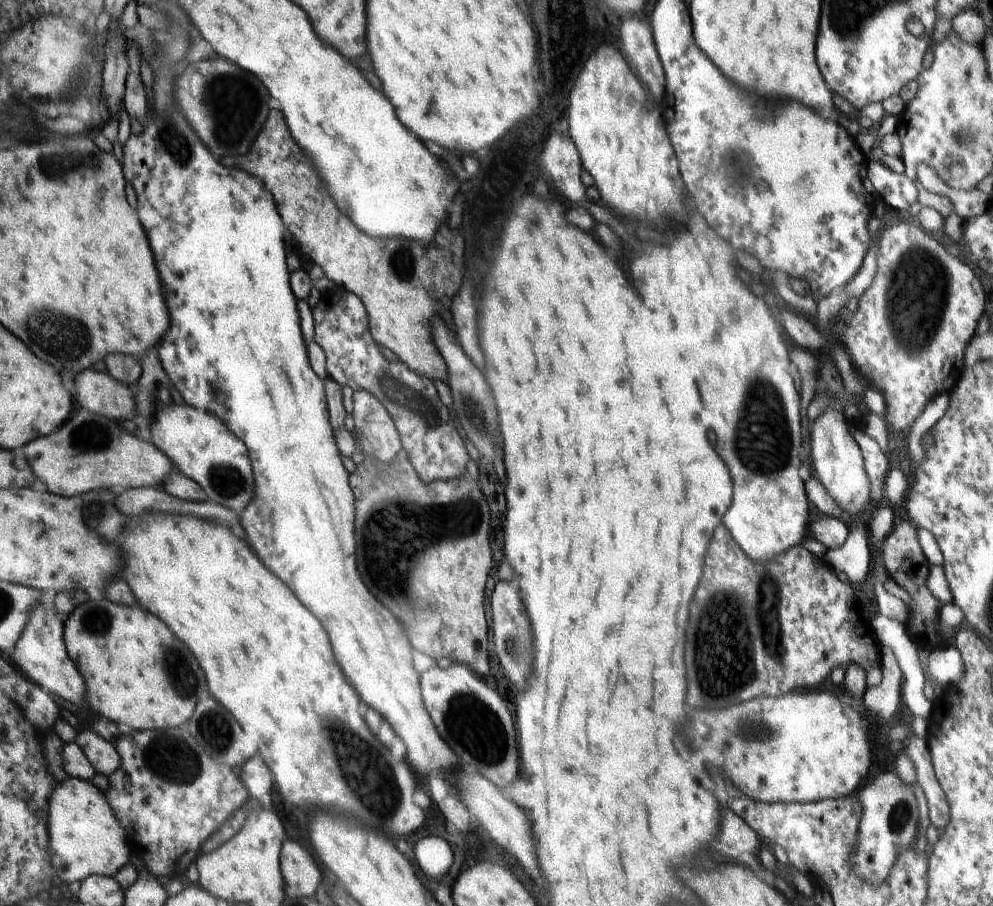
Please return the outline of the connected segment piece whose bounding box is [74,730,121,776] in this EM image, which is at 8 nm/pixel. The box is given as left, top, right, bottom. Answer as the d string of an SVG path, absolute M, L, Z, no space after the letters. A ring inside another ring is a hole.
M91 730L76 733L75 743L84 752L88 762L96 772L106 776L114 774L120 768L120 759L114 744L104 740L102 736Z

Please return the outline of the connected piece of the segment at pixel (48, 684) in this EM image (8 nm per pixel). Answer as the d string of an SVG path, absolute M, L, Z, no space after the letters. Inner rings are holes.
M50 602L34 606L34 612L30 614L30 624L26 624L26 630L22 632L21 639L15 647L13 663L31 682L46 688L54 696L60 696L68 705L80 705L86 692L84 680L68 656L67 648L64 646L65 637L62 636L65 624L60 622L52 606Z

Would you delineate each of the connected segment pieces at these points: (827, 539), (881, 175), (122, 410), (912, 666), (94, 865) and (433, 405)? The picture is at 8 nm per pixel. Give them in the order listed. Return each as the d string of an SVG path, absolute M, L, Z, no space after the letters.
M822 514L809 516L808 530L813 538L826 546L827 550L840 548L850 534L846 523L838 520L837 517Z
M879 160L867 163L866 175L883 201L895 209L907 209L918 202L917 184Z
M84 370L76 376L75 387L80 406L113 421L125 421L136 410L132 390L110 374Z
M878 614L871 621L880 646L892 649L902 671L900 697L914 718L932 718L932 703L924 695L924 672L916 646L912 644L906 627L898 620Z
M69 776L58 783L49 798L49 811L50 860L62 881L82 882L92 875L114 877L126 865L130 858L126 832L104 794L90 782Z
M336 288L321 294L320 301L311 308L314 318L314 341L324 350L327 360L329 378L335 380L340 386L348 386L353 391L366 390L373 394L384 408L389 412L400 434L403 454L411 462L415 472L424 483L437 480L452 480L454 476L466 474L469 460L464 444L464 435L460 426L454 424L453 416L447 407L440 401L436 387L426 376L418 376L400 360L390 361L382 355L380 345L373 339L369 329L369 320L362 301L351 292Z

